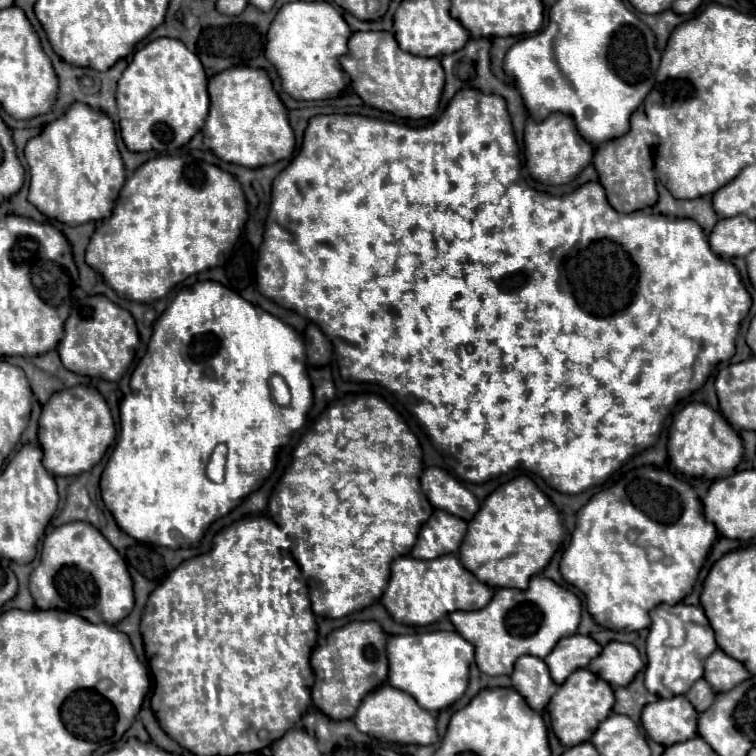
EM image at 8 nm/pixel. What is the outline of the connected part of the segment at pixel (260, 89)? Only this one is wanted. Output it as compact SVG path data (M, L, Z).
M232 66L220 74L209 78L208 94L210 94L210 114L204 124L204 146L224 162L240 164L246 168L260 168L266 164L274 164L278 160L288 158L294 152L294 132L288 122L288 110L276 94L272 80L266 70L250 68L250 66Z

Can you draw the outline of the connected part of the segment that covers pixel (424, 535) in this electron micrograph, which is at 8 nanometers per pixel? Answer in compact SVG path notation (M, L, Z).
M434 510L420 530L418 542L412 548L414 558L432 560L442 554L456 554L464 538L466 522L444 510Z

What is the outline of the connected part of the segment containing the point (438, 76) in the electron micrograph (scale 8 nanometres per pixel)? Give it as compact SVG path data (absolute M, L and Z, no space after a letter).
M354 32L348 40L348 56L342 56L340 64L342 64L344 72L350 76L352 90L372 108L398 114L400 118L412 118L412 120L428 118L438 108L440 94L444 88L444 70L440 66L440 60L438 58L420 58L420 56L400 50L392 32Z

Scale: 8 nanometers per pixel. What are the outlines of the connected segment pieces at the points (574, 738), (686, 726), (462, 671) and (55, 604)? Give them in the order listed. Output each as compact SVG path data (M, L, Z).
M580 668L568 676L564 684L558 686L556 696L552 696L548 710L550 710L550 720L552 720L552 730L558 736L558 740L564 746L580 744L584 740L592 738L592 732L598 728L598 724L608 718L614 706L614 690L606 680L600 680L594 672L588 668Z
M686 696L660 698L646 704L642 710L642 726L646 734L662 746L672 746L696 736L696 718L698 712L688 704Z
M416 632L390 636L388 640L388 682L408 692L428 712L440 712L456 702L468 686L468 666L474 660L474 648L458 632Z
M68 522L46 534L40 564L30 576L30 594L42 610L68 610L94 624L118 624L134 606L132 578L122 556L88 522Z

